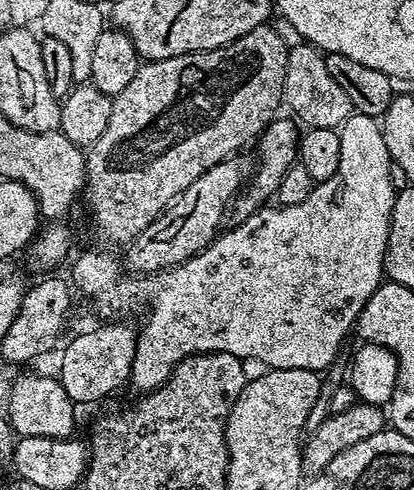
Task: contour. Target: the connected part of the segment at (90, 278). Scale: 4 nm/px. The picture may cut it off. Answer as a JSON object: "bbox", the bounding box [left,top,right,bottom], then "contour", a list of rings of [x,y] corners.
{"bbox":[73,113,396,393],"contour":[[[352,113],[342,124],[338,136],[340,137],[340,165],[336,165],[336,173],[332,173],[332,177],[328,177],[328,181],[314,186],[312,193],[308,193],[308,201],[300,201],[300,205],[288,205],[287,207],[263,206],[253,215],[245,216],[239,227],[234,227],[231,231],[223,230],[209,247],[204,248],[200,254],[194,255],[188,261],[184,261],[179,267],[155,274],[153,277],[134,277],[130,278],[134,280],[130,280],[122,279],[122,275],[124,276],[123,264],[119,260],[117,263],[106,251],[86,251],[75,261],[75,284],[73,283],[73,286],[75,288],[78,286],[94,302],[95,309],[100,314],[106,315],[102,317],[121,316],[118,314],[121,313],[122,307],[134,307],[137,303],[147,303],[150,306],[150,312],[146,315],[146,324],[138,331],[134,360],[128,380],[131,388],[134,386],[138,393],[155,391],[172,374],[177,363],[184,361],[190,355],[203,355],[206,351],[232,353],[240,360],[256,357],[259,361],[264,361],[267,368],[270,369],[308,369],[319,373],[325,372],[337,360],[334,358],[337,357],[338,350],[341,349],[342,342],[346,339],[346,334],[349,331],[351,334],[352,328],[357,324],[358,314],[364,309],[368,297],[372,297],[374,290],[384,282],[390,218],[396,194],[392,187],[392,177],[388,177],[391,161],[388,145],[384,145],[381,122],[373,115]]]}

